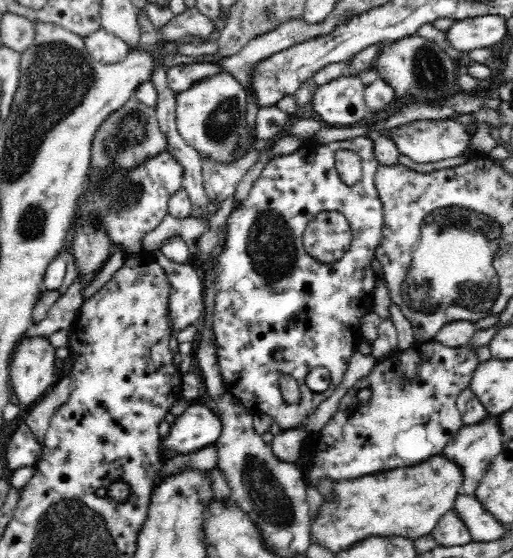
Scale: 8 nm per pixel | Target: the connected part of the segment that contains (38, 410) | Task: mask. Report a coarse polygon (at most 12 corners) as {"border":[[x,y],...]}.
{"border":[[62,376],[27,414],[26,424],[44,446],[51,417],[70,396]]}

